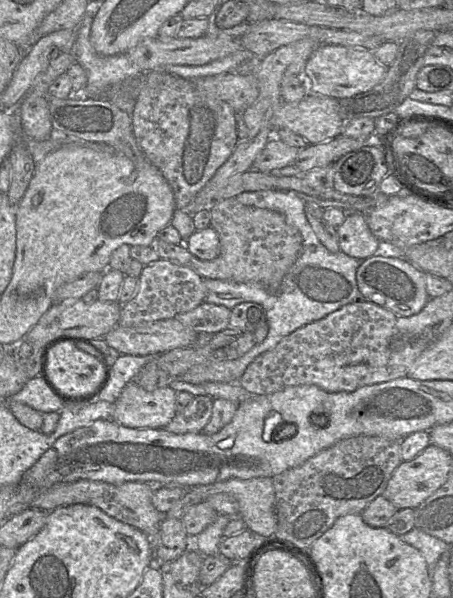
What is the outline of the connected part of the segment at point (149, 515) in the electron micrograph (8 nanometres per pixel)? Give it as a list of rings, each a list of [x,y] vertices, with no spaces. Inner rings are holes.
[[[78,480],[55,484],[41,492],[29,506],[50,512],[62,506],[87,504],[96,506],[107,515],[142,531],[148,538],[153,554],[158,546],[163,515],[152,504],[154,485],[143,482],[109,484],[101,481]]]

